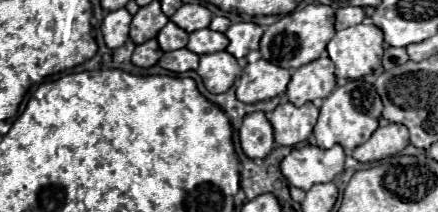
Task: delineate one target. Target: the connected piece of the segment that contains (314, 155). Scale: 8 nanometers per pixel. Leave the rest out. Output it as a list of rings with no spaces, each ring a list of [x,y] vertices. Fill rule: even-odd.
[[[317,145],[293,147],[293,151],[281,161],[281,173],[289,185],[303,191],[317,183],[329,183],[337,173],[343,171],[345,151],[341,145],[331,149],[319,149]]]

